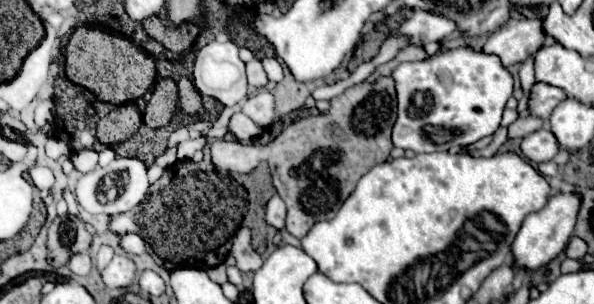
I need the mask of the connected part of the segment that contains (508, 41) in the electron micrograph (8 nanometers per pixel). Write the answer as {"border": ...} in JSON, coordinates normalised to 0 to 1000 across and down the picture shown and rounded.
{"border":[[[862,63],[855,82],[848,82],[818,128],[811,174],[842,188],[842,207],[855,227],[859,214],[879,207],[889,181],[902,174],[916,122],[919,115],[912,102],[912,63]]]}

